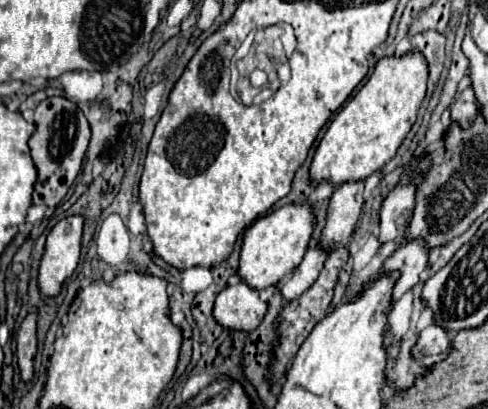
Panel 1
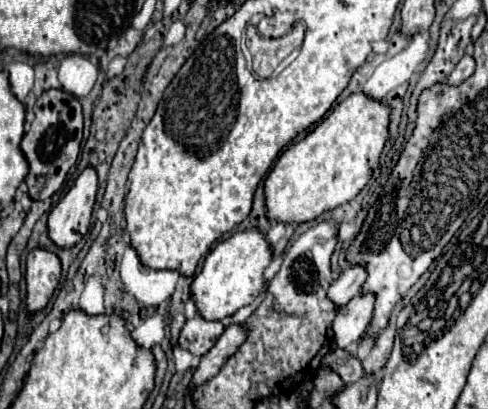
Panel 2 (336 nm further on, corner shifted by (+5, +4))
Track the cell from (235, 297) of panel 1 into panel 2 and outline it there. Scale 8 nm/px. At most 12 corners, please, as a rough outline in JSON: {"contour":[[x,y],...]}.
{"contour":[[190,318],[180,348],[204,356],[224,332],[222,322]]}

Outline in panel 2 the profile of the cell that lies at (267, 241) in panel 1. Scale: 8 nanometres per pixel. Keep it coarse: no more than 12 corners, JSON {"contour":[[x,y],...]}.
{"contour":[[252,228],[218,242],[192,282],[206,320],[264,290],[272,246]]}

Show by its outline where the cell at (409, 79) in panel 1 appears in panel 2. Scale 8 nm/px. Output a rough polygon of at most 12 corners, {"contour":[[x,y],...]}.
{"contour":[[342,100],[264,182],[302,224],[356,198],[388,142],[386,102]]}

